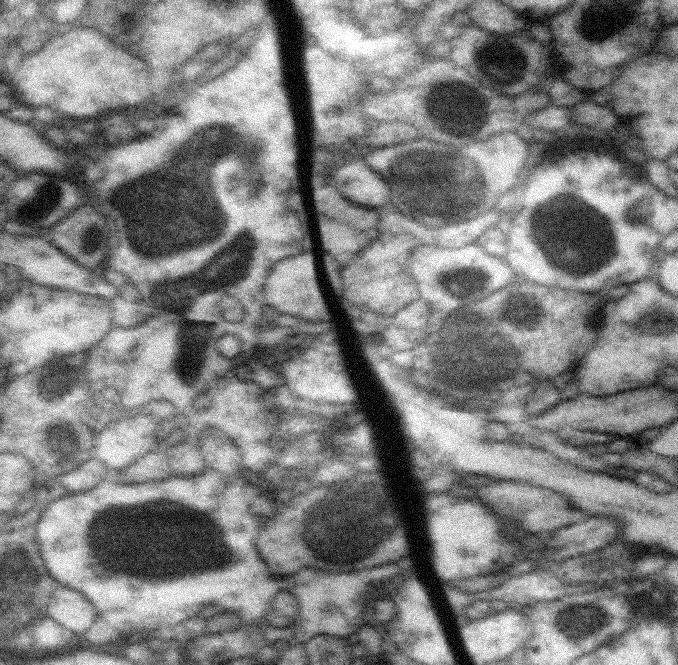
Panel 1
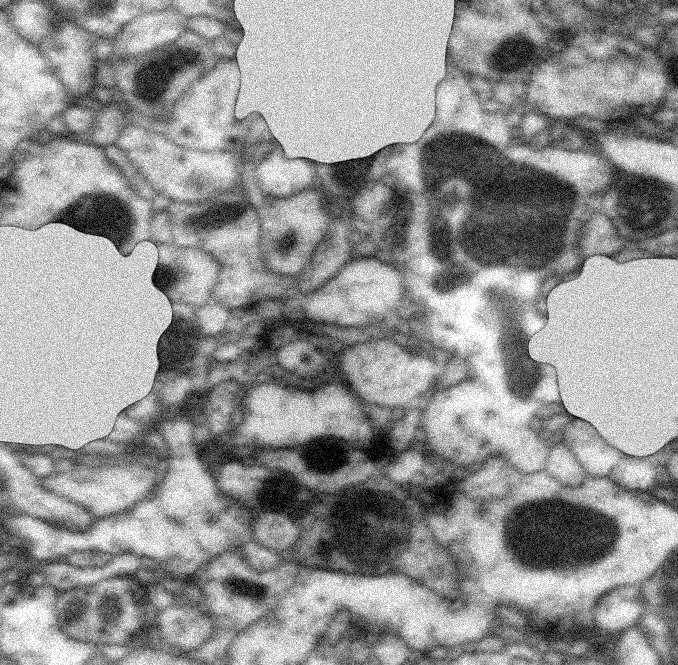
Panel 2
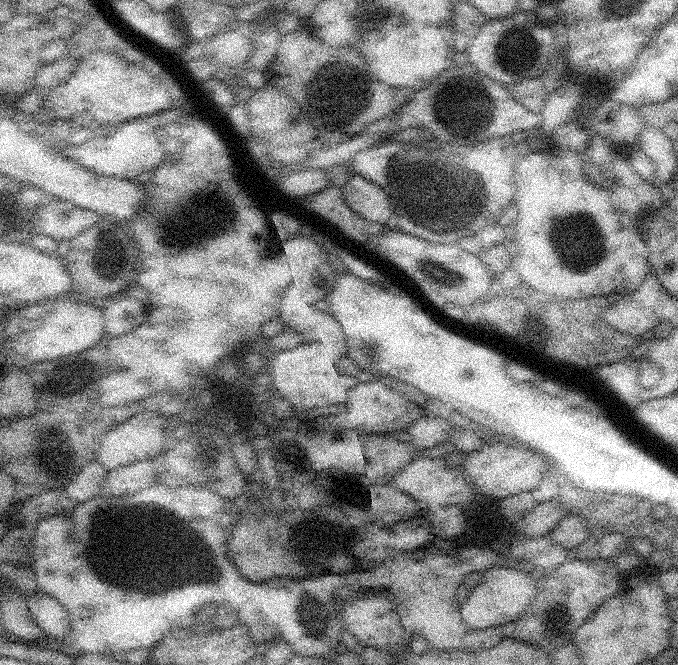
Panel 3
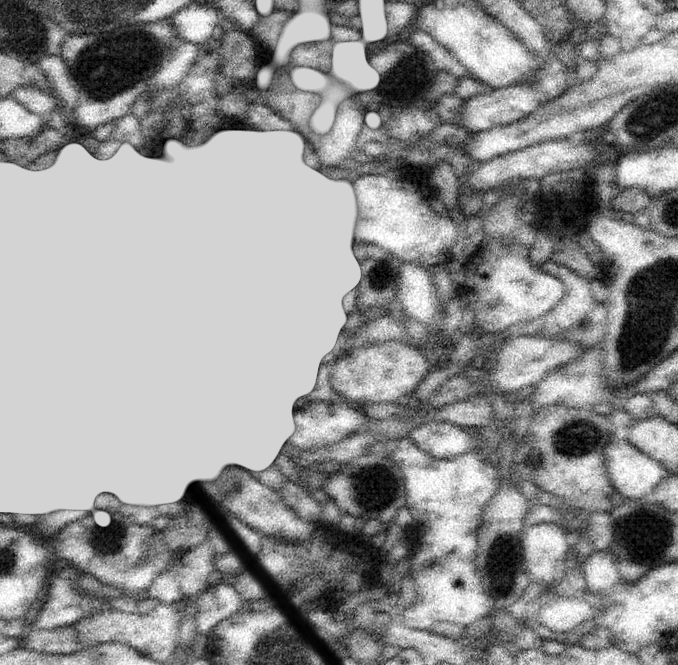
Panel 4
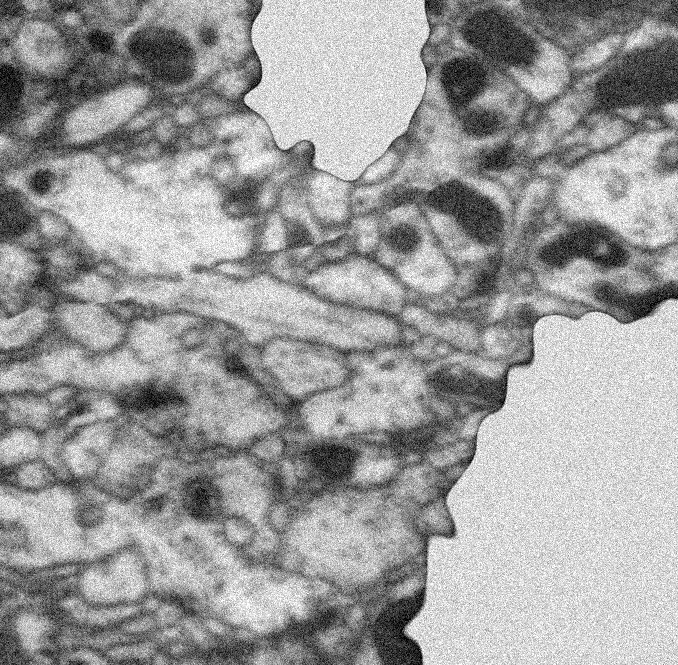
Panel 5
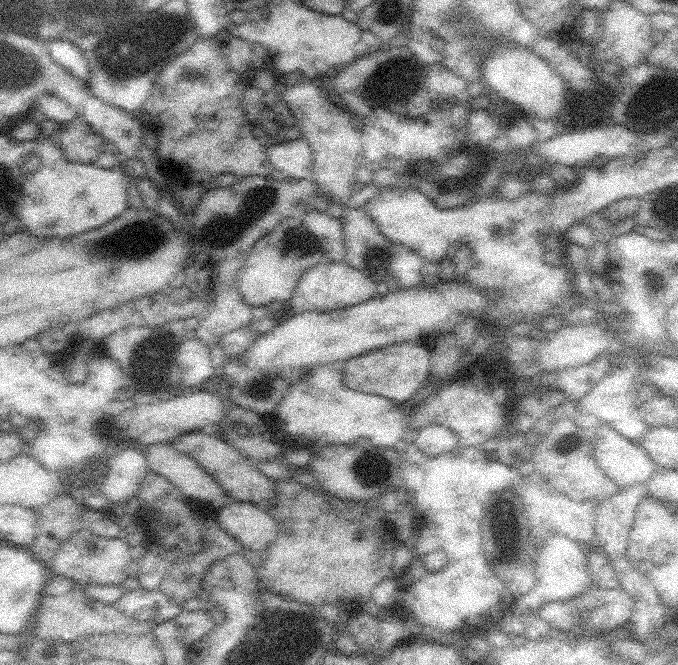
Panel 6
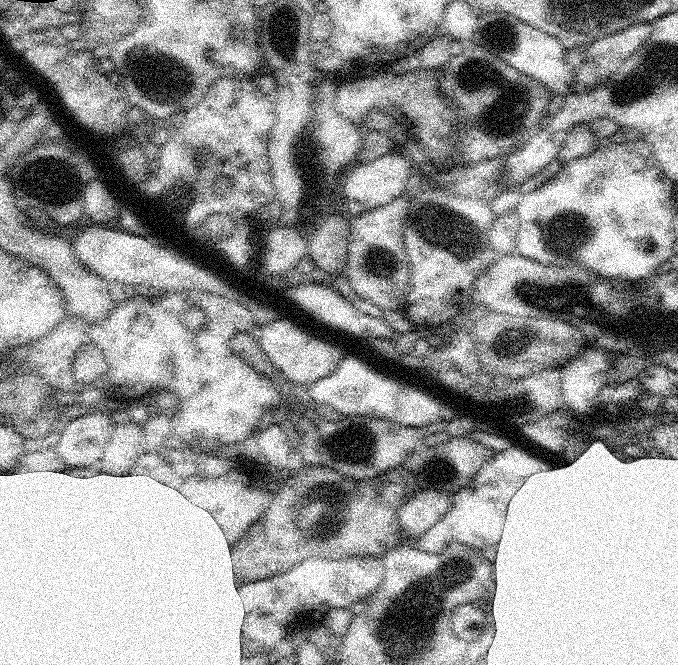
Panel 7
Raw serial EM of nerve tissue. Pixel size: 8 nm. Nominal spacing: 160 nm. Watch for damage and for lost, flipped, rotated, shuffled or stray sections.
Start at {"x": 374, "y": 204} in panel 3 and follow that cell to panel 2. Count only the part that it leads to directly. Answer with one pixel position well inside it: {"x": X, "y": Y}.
{"x": 283, "y": 173}

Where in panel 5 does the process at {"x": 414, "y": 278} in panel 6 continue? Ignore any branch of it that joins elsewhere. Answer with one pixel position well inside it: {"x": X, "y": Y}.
{"x": 276, "y": 243}

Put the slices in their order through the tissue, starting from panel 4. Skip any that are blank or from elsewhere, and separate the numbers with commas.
4, 6, 5, 7, 2, 1, 3

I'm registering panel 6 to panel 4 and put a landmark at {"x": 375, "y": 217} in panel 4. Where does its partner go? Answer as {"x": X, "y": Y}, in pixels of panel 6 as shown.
{"x": 380, "y": 212}

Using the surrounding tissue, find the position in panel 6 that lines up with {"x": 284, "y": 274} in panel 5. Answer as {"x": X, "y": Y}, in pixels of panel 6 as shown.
{"x": 409, "y": 279}

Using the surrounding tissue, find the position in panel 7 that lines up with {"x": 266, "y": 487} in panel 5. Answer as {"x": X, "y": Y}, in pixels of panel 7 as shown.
{"x": 262, "y": 476}

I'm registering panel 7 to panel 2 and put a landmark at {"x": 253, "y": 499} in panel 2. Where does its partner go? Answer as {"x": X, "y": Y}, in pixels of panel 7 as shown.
{"x": 438, "y": 480}

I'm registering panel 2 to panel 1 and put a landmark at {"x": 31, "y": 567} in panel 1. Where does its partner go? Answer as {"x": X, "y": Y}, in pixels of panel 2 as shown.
{"x": 669, "y": 565}

